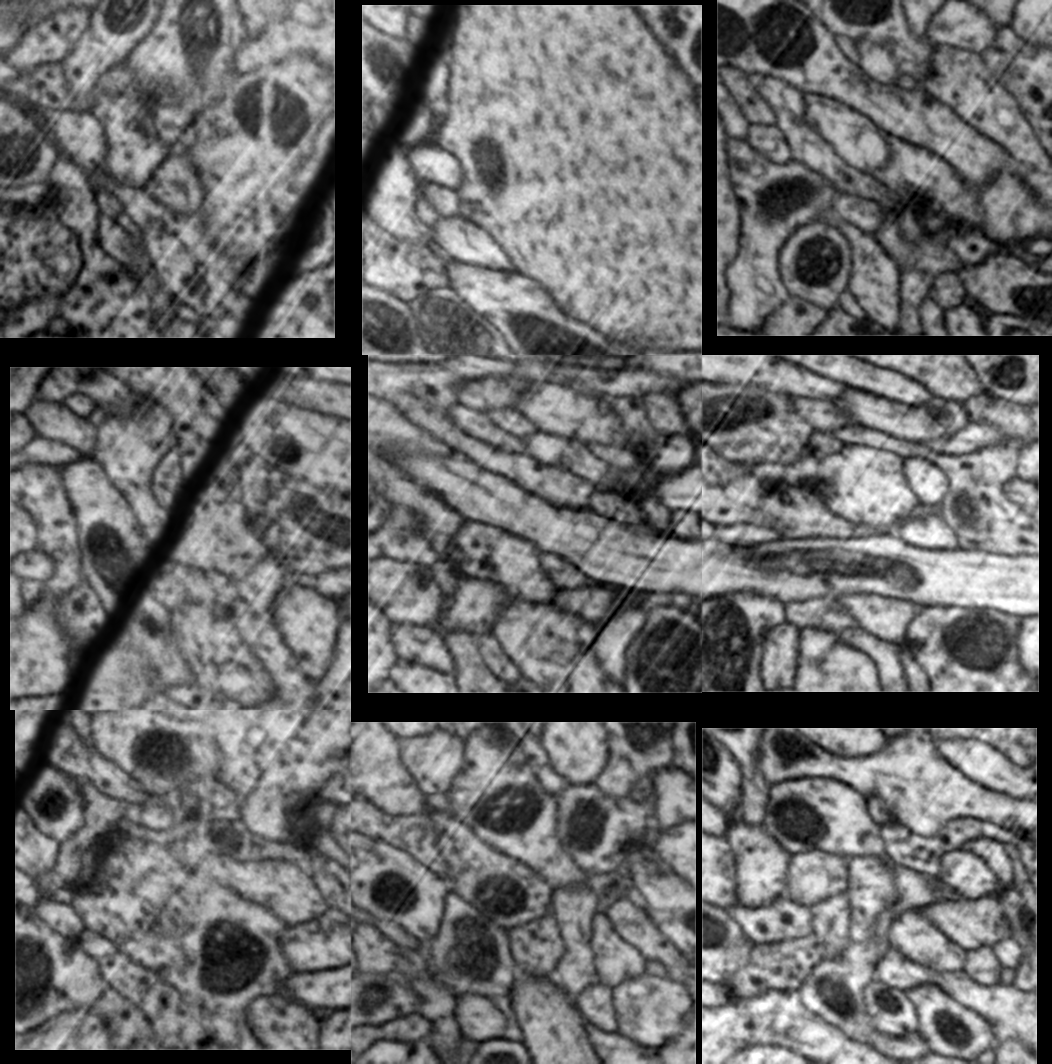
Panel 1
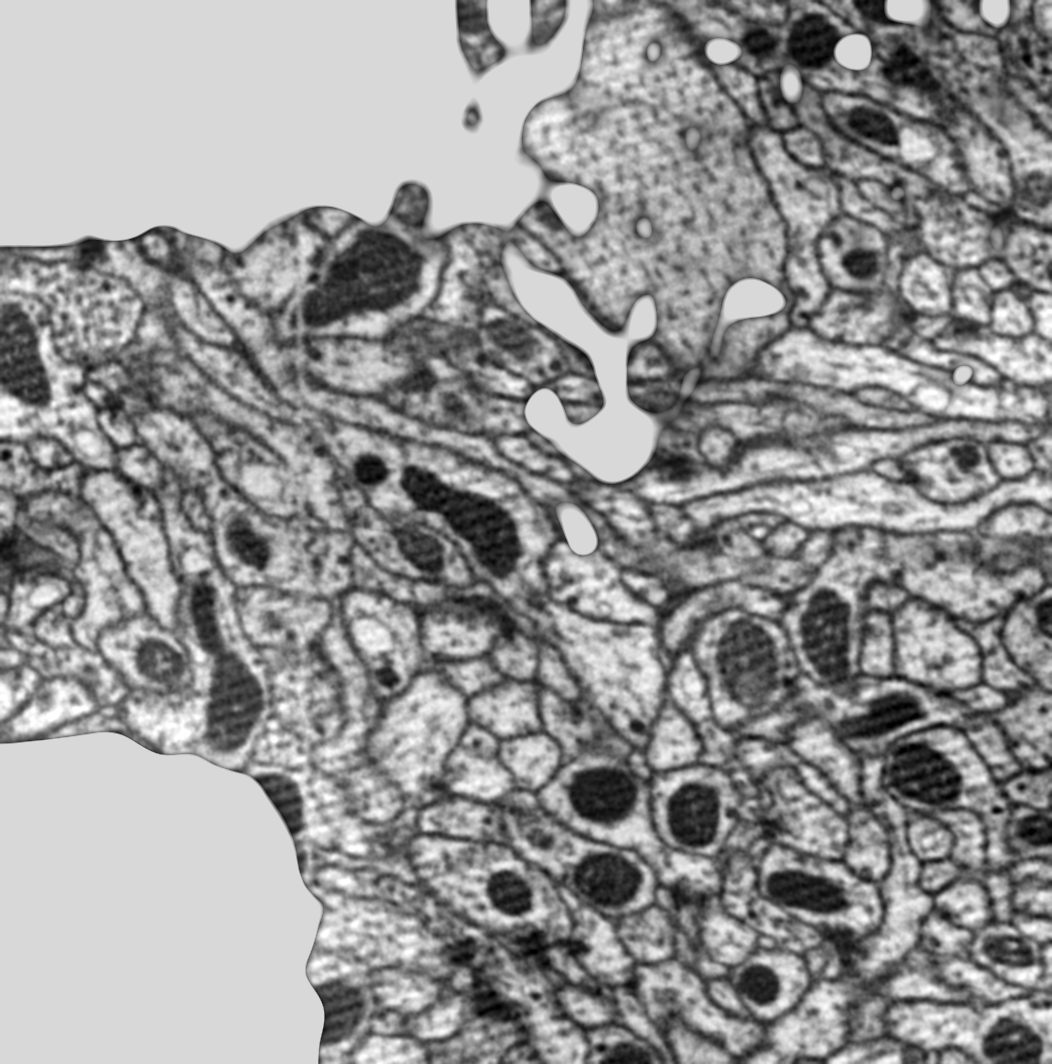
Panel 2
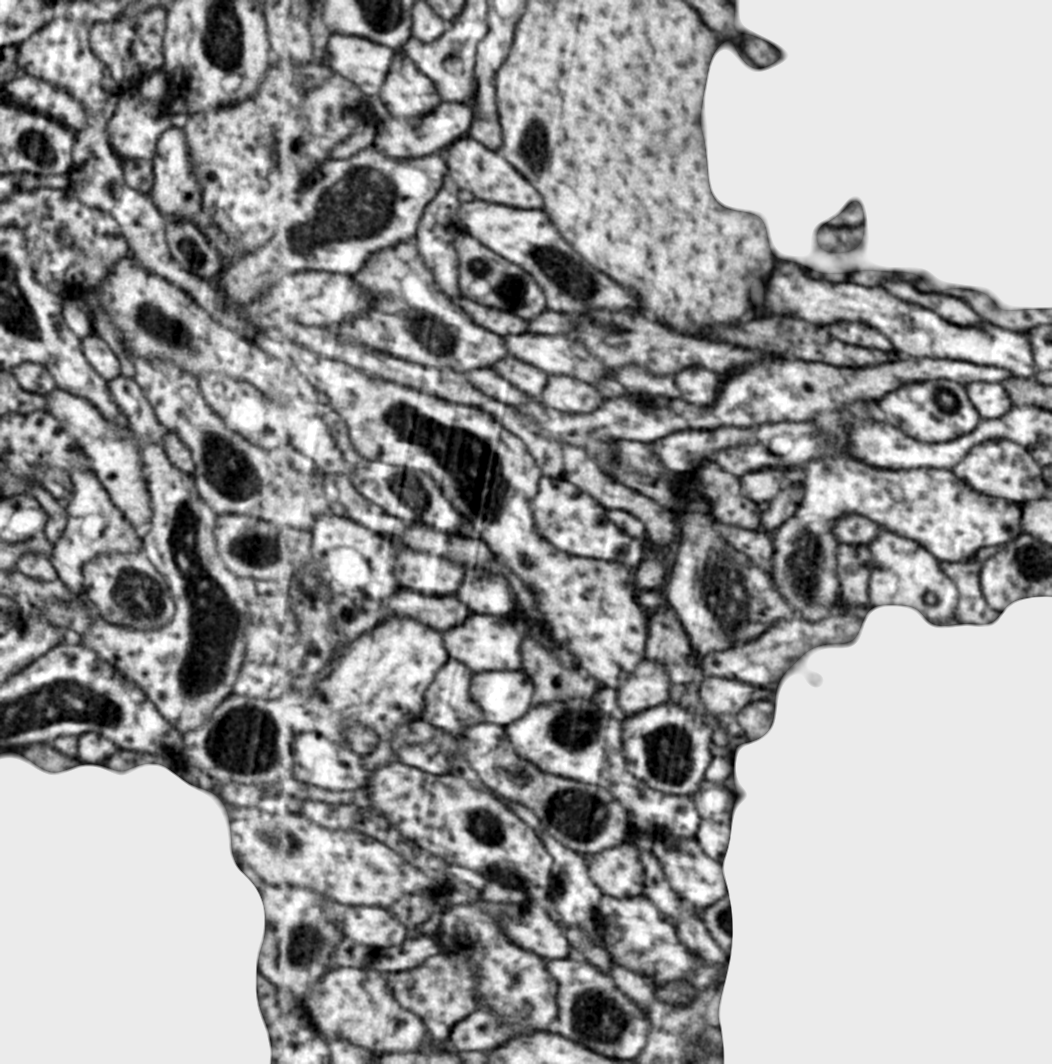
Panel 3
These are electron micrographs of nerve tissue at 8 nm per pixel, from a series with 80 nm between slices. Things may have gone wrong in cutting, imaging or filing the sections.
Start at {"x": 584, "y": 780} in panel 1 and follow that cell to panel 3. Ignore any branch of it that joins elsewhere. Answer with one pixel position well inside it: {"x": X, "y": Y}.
{"x": 650, "y": 687}

